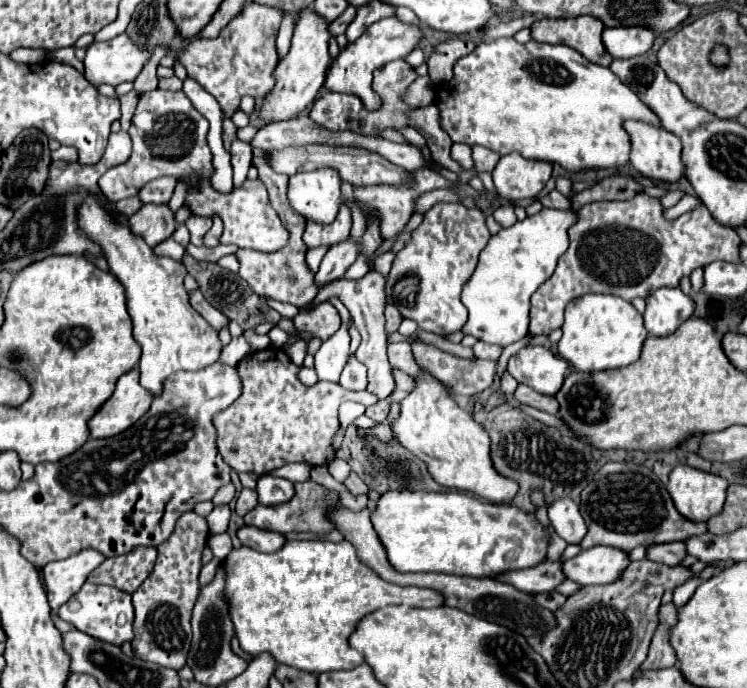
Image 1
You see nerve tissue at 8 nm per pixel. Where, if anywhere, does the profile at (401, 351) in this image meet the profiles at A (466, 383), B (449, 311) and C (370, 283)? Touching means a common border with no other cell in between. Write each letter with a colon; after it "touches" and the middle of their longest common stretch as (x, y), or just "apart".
A: touches (413, 356)
B: apart
C: touches (388, 357)

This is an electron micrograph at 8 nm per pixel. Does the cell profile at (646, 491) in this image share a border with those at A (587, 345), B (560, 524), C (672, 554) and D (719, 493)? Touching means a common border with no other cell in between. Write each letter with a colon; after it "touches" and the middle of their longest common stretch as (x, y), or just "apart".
A: apart
B: touches (584, 520)
C: touches (666, 542)
D: touches (679, 511)

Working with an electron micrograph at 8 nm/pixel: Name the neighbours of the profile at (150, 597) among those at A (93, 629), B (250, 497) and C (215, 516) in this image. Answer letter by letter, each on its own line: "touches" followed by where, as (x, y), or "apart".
A: touches (133, 618)
B: apart
C: touches (207, 525)

